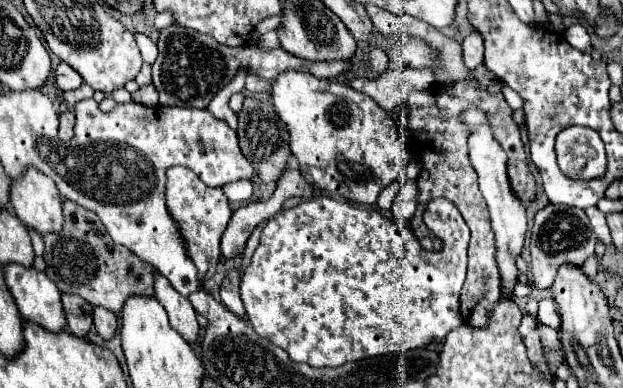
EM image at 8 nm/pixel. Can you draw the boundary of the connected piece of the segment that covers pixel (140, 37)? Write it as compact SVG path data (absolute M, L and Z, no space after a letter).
M137 33L135 39L137 39L137 45L139 45L139 49L141 49L143 61L149 63L149 65L153 65L155 59L157 59L157 45L155 45L147 35L143 35L143 33Z

